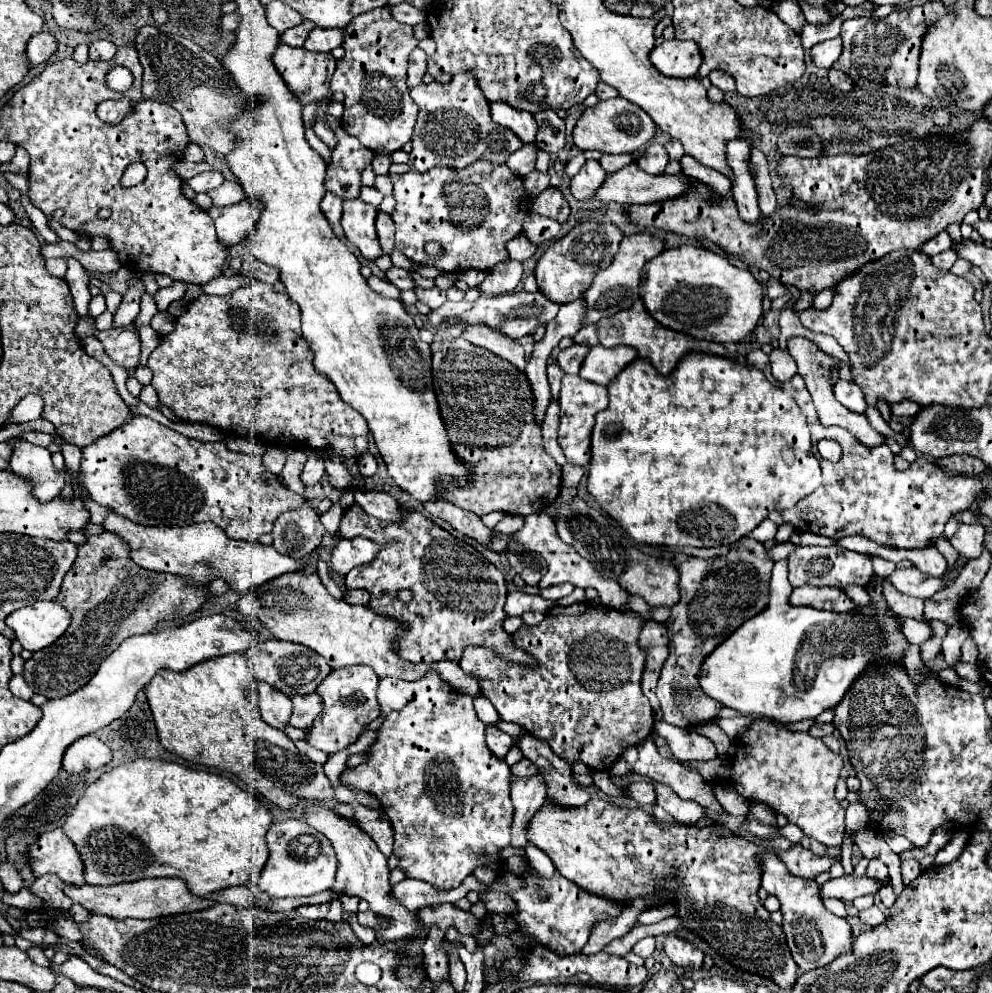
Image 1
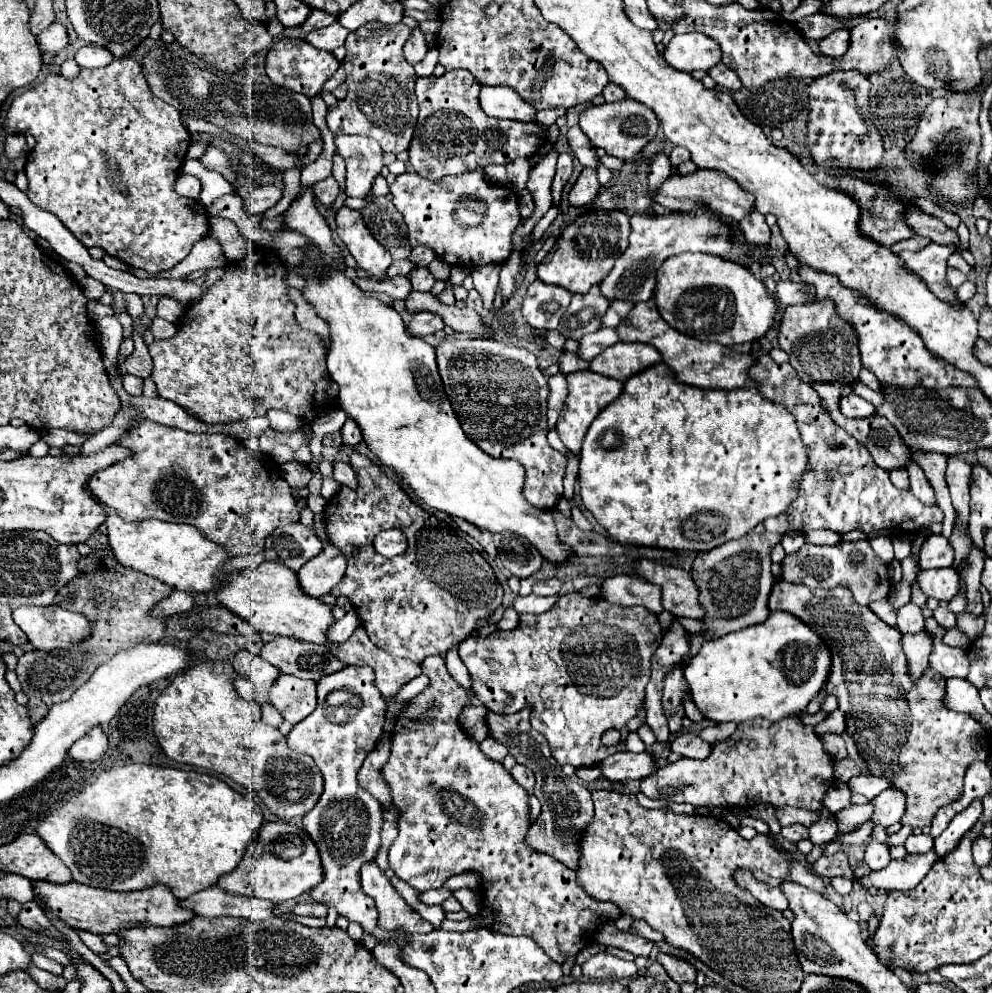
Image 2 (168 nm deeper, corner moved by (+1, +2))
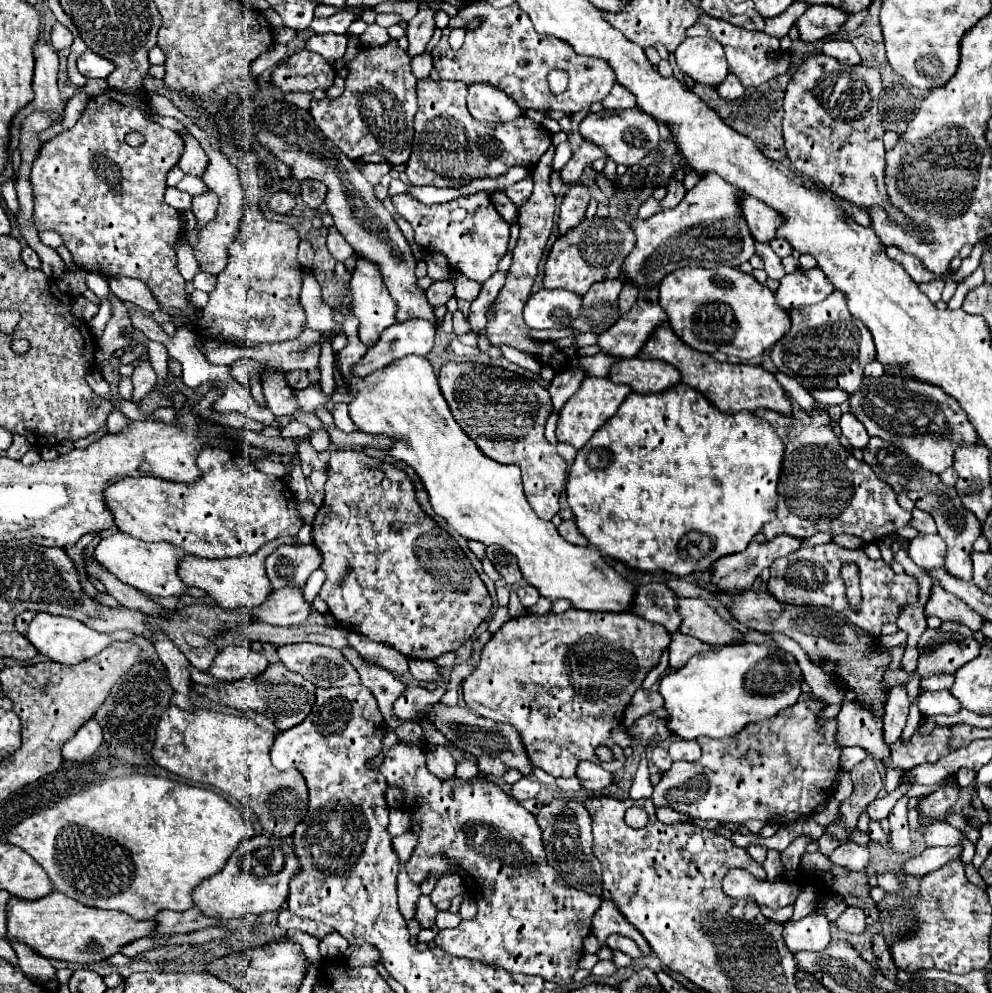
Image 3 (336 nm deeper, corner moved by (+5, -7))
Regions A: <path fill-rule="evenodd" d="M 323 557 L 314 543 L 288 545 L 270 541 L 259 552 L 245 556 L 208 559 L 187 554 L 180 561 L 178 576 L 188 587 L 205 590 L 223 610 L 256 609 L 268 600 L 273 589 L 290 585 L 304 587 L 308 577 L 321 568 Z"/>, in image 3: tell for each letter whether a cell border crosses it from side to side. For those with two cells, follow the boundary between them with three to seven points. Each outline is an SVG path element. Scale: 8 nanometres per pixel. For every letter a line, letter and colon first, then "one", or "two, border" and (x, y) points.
A: two, border (276, 544), (274, 549), (264, 559), (264, 570), (272, 589)

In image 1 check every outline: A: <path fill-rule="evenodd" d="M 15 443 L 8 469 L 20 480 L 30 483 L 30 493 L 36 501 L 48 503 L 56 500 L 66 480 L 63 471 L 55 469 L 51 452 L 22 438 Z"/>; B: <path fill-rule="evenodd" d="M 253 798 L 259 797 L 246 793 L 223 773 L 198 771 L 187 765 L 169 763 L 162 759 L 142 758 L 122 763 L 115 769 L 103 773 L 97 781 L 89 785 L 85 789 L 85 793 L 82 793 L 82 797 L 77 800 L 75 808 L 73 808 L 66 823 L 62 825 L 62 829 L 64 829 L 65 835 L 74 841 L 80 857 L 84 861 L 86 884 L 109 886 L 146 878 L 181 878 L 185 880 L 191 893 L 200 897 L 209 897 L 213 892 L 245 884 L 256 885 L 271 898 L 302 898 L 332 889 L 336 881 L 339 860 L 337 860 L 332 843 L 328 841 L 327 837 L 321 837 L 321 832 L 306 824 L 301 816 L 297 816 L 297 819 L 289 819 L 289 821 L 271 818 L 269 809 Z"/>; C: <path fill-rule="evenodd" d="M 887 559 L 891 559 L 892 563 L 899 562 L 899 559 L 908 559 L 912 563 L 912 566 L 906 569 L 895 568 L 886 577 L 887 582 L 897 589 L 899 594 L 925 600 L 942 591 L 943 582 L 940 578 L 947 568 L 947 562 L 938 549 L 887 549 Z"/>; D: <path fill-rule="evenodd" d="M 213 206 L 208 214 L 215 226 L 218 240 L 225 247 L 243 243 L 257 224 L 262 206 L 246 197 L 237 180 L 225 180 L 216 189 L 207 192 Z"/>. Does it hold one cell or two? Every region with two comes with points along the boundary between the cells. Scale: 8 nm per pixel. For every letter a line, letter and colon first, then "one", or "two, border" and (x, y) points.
A: one
B: two, border (276, 820), (265, 833), (269, 852), (267, 860), (259, 876), (248, 883)
C: two, border (912, 566), (916, 566), (926, 575), (939, 578)
D: two, border (245, 195), (234, 204), (224, 207), (213, 206)

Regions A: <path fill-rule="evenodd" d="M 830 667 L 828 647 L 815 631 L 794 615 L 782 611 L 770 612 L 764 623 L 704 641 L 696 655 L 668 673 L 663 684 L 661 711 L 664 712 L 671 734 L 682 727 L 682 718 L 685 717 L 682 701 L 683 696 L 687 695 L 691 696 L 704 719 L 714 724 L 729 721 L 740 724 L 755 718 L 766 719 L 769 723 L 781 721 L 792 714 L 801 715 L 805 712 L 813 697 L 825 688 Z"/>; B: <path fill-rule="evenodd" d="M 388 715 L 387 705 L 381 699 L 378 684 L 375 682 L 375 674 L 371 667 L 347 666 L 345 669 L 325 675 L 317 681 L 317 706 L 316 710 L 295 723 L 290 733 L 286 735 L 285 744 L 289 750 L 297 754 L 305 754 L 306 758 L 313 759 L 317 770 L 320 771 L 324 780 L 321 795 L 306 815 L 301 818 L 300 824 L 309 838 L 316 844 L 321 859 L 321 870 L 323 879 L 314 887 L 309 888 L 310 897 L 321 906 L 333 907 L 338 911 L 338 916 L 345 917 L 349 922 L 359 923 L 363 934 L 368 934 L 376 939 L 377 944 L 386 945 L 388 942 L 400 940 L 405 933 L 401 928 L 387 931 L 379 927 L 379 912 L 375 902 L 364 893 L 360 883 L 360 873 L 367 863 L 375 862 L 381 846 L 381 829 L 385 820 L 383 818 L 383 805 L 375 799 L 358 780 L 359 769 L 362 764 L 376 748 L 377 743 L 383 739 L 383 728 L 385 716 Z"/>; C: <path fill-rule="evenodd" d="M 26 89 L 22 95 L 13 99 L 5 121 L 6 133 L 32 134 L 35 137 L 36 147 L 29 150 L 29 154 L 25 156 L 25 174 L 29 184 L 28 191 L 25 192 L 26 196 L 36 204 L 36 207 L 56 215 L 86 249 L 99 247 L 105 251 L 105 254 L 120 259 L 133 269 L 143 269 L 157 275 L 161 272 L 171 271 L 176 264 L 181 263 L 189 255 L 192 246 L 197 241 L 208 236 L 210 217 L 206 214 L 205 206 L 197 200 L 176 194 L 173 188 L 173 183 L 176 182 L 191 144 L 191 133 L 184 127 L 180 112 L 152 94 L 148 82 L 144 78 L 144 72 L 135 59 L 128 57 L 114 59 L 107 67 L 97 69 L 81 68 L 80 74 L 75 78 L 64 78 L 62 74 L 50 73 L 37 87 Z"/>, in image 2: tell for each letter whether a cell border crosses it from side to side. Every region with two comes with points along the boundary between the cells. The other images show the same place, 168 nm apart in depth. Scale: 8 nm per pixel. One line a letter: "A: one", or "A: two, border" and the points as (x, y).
A: two, border (682, 666), (682, 677), (688, 687), (689, 694)
B: one
C: one

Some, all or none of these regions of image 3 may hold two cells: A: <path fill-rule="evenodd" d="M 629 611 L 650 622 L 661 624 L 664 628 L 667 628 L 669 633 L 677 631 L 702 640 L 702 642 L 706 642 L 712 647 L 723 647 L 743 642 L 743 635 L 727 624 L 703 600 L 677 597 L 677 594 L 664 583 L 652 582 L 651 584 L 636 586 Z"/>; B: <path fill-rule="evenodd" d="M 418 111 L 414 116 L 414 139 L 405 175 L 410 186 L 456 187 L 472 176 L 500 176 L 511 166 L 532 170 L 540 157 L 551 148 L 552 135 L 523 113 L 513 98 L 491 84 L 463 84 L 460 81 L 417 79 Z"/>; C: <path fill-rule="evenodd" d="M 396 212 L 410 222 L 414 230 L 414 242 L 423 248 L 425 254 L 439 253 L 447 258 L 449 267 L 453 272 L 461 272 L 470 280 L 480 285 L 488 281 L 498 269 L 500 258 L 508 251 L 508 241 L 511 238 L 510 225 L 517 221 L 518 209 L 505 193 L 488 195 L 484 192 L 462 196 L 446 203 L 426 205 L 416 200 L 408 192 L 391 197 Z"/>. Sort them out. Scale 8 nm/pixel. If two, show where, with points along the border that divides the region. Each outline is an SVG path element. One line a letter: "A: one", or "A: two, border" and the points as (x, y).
A: two, border (677, 597), (675, 610), (680, 616), (677, 630)
B: two, border (468, 85), (466, 105), (468, 111), (476, 119), (502, 123), (512, 121), (523, 114)
C: two, border (491, 195), (490, 198), (493, 205), (510, 224)

